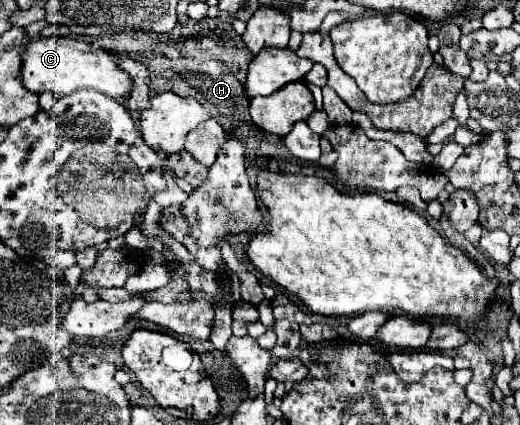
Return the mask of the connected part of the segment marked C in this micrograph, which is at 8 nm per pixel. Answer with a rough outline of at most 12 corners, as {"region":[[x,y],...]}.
{"region":[[38,38],[22,56],[26,90],[94,88],[128,98],[134,80],[106,50]]}

